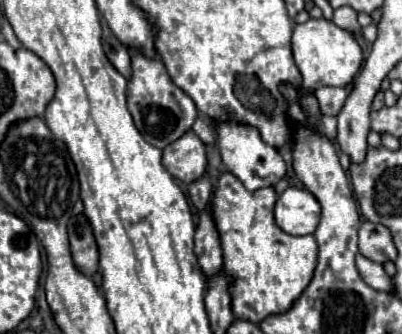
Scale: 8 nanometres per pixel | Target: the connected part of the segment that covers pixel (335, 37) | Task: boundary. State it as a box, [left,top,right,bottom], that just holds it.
[293,18,363,90]

